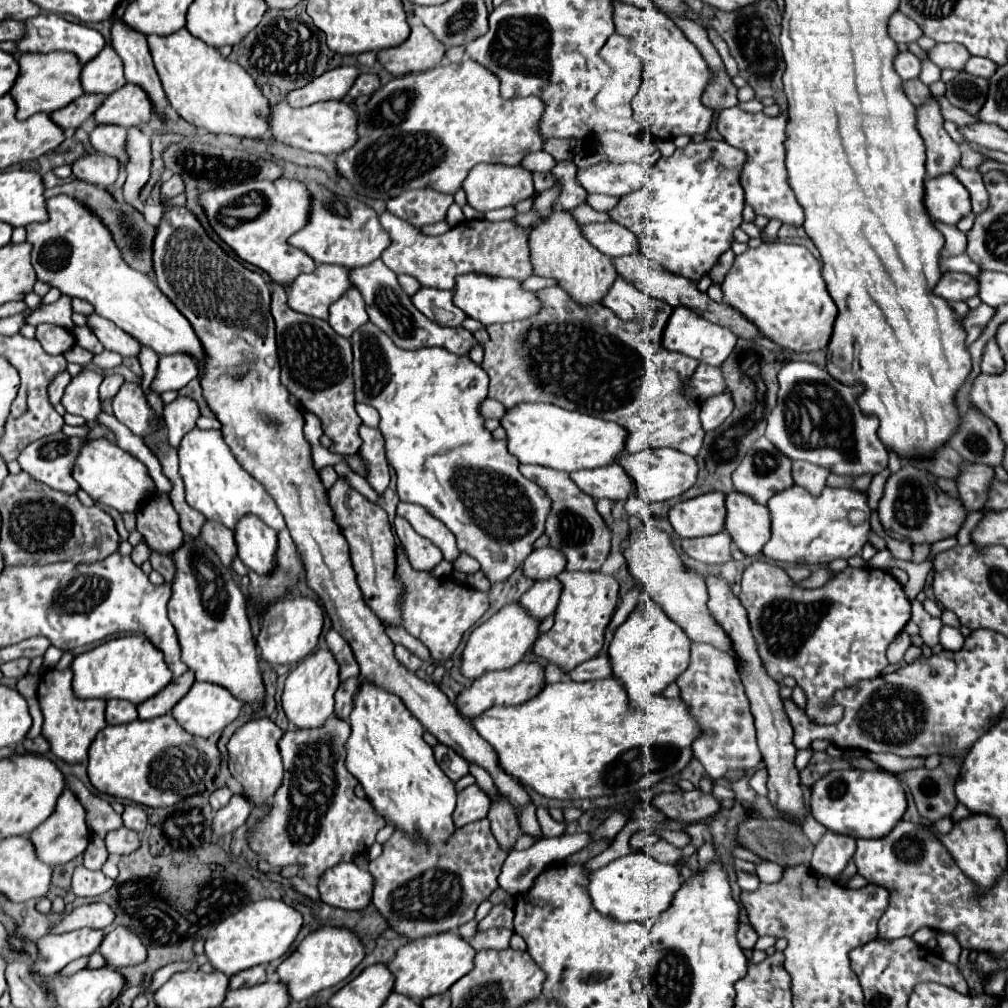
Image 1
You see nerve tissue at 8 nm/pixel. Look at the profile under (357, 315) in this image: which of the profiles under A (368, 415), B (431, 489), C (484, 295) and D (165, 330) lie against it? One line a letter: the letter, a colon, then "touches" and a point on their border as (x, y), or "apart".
A: apart
B: touches (357, 329)
C: apart
D: apart

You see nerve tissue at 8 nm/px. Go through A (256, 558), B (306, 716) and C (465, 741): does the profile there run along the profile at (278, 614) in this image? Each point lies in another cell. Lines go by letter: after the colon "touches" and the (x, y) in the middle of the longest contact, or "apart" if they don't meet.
A: apart
B: touches (305, 656)
C: touches (320, 605)

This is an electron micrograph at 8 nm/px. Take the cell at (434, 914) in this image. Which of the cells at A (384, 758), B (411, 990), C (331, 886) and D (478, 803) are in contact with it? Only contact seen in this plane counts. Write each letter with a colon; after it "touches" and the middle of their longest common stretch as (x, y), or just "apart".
A: touches (414, 847)
B: touches (433, 934)
C: touches (372, 883)
D: touches (471, 822)

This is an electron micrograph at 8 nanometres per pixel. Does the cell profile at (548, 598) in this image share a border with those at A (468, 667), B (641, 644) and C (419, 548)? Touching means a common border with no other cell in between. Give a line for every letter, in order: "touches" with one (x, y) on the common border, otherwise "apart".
A: touches (529, 612)
B: apart
C: apart

